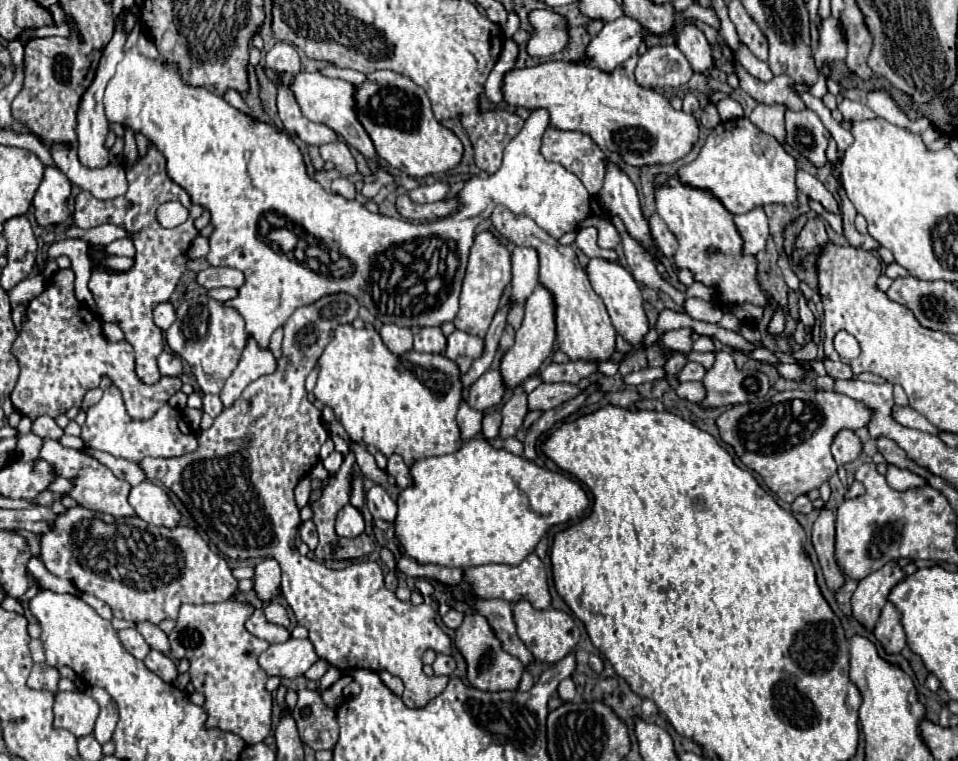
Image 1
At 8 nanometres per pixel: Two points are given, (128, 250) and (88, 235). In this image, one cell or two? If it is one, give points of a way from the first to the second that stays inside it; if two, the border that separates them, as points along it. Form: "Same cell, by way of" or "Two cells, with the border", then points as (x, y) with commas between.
Two cells, with the border (105, 245), (110, 245), (112, 242), (124, 238), (132, 239)

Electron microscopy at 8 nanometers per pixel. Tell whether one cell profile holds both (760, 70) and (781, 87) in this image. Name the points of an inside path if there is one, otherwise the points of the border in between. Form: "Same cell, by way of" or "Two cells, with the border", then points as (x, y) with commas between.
Two cells, with the border (736, 57), (754, 78), (758, 78), (762, 82), (771, 82), (773, 77)

